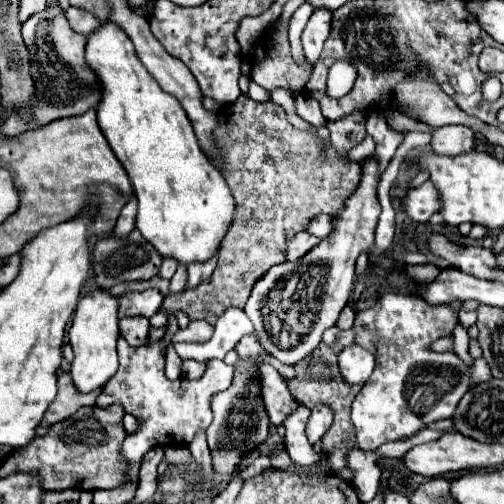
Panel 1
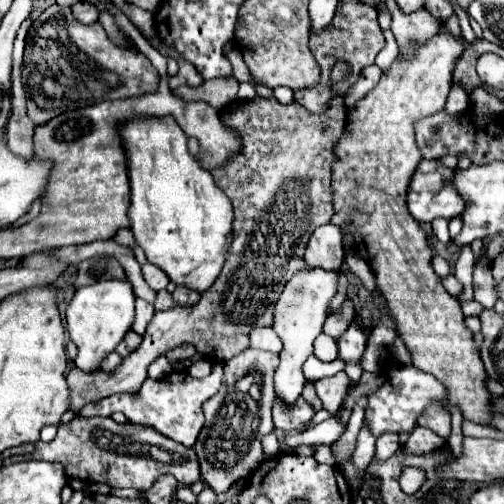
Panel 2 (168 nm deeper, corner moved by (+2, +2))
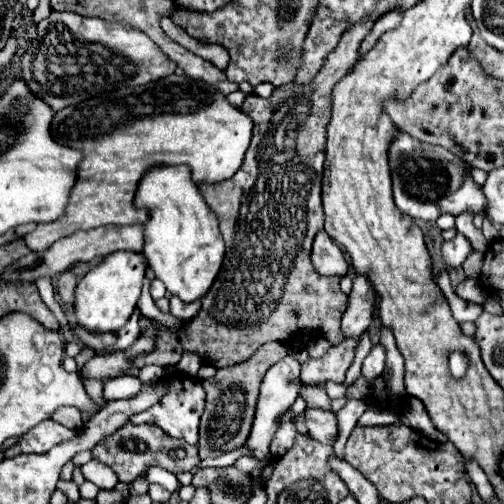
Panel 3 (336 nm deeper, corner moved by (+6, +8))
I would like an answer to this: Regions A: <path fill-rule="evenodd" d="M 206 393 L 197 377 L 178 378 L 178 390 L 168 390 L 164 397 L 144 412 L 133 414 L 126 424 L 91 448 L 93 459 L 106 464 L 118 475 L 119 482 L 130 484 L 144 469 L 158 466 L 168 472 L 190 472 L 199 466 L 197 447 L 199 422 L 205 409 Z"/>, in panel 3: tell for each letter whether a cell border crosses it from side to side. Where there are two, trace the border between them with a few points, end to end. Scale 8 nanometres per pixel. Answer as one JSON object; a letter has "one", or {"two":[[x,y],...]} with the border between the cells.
{"A":{"two":[[128,421],[156,425],[173,438],[181,438],[196,445]]}}

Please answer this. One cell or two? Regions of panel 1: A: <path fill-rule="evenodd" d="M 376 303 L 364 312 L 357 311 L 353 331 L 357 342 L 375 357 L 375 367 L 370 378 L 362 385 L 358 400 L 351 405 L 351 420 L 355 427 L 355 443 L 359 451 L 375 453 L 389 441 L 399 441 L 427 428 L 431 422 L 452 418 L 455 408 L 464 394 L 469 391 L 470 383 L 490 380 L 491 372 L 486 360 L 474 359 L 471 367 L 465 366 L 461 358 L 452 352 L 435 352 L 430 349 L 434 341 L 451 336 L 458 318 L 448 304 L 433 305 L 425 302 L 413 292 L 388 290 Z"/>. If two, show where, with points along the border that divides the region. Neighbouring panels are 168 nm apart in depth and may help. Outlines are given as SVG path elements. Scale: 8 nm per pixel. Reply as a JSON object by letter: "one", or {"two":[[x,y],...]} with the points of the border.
{"A":"one"}

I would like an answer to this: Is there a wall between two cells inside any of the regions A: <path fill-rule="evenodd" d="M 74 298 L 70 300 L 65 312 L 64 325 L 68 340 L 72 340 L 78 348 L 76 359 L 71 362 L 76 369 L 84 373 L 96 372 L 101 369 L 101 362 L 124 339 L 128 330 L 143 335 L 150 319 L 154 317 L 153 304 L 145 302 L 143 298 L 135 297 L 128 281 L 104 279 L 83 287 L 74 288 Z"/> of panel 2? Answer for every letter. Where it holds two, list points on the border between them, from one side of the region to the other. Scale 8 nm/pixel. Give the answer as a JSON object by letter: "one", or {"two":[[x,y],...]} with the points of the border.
{"A":{"two":[[135,297],[134,313],[131,328]]}}

